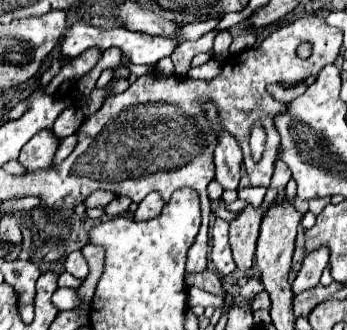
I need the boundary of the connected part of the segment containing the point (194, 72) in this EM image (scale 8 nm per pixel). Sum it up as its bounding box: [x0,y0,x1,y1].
[188,59,222,81]

